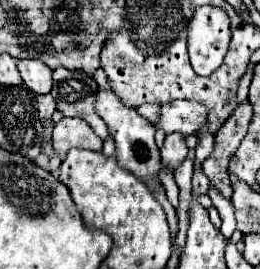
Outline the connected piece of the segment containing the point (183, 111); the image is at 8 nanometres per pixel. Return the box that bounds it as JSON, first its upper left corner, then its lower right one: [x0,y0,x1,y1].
[158,100,208,134]

